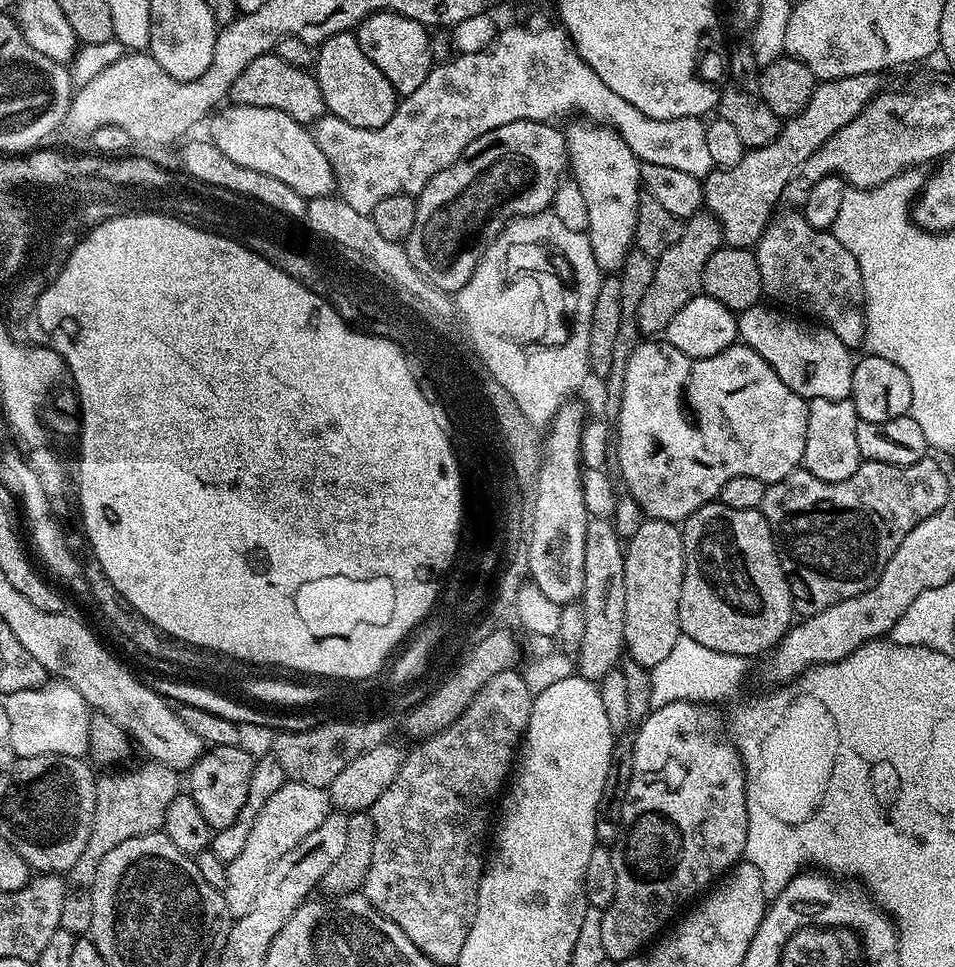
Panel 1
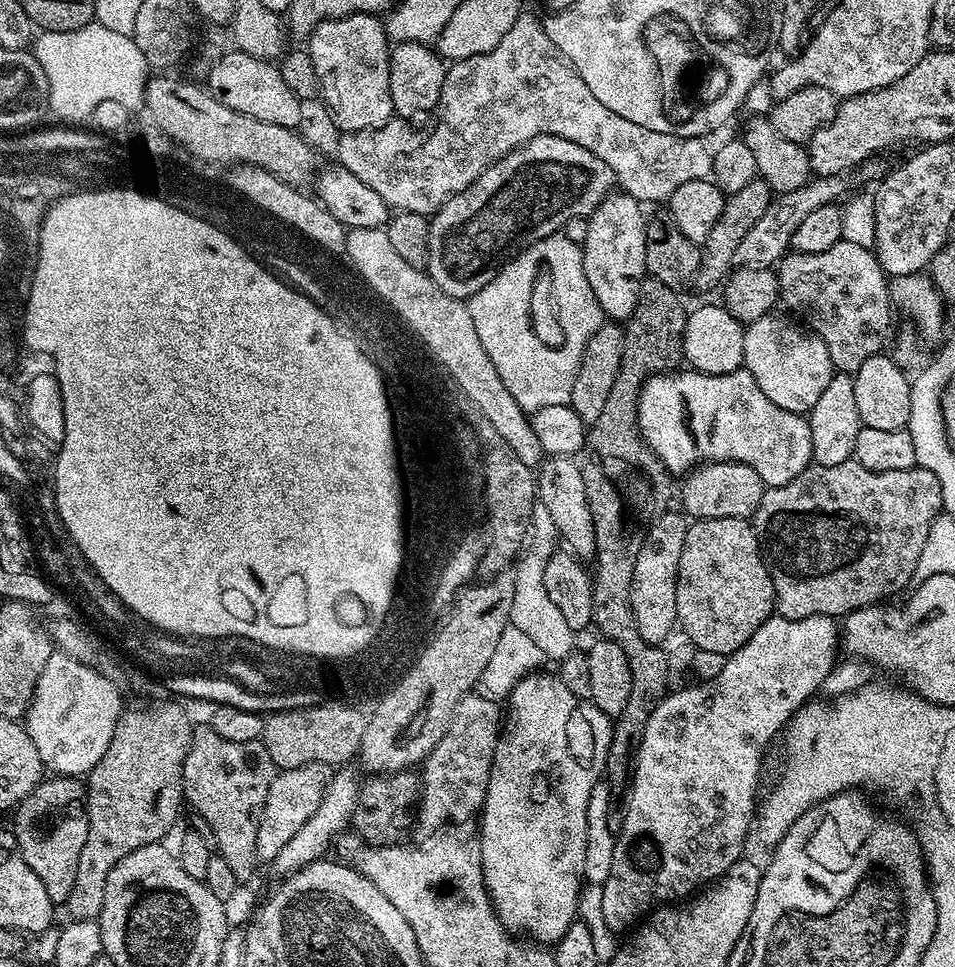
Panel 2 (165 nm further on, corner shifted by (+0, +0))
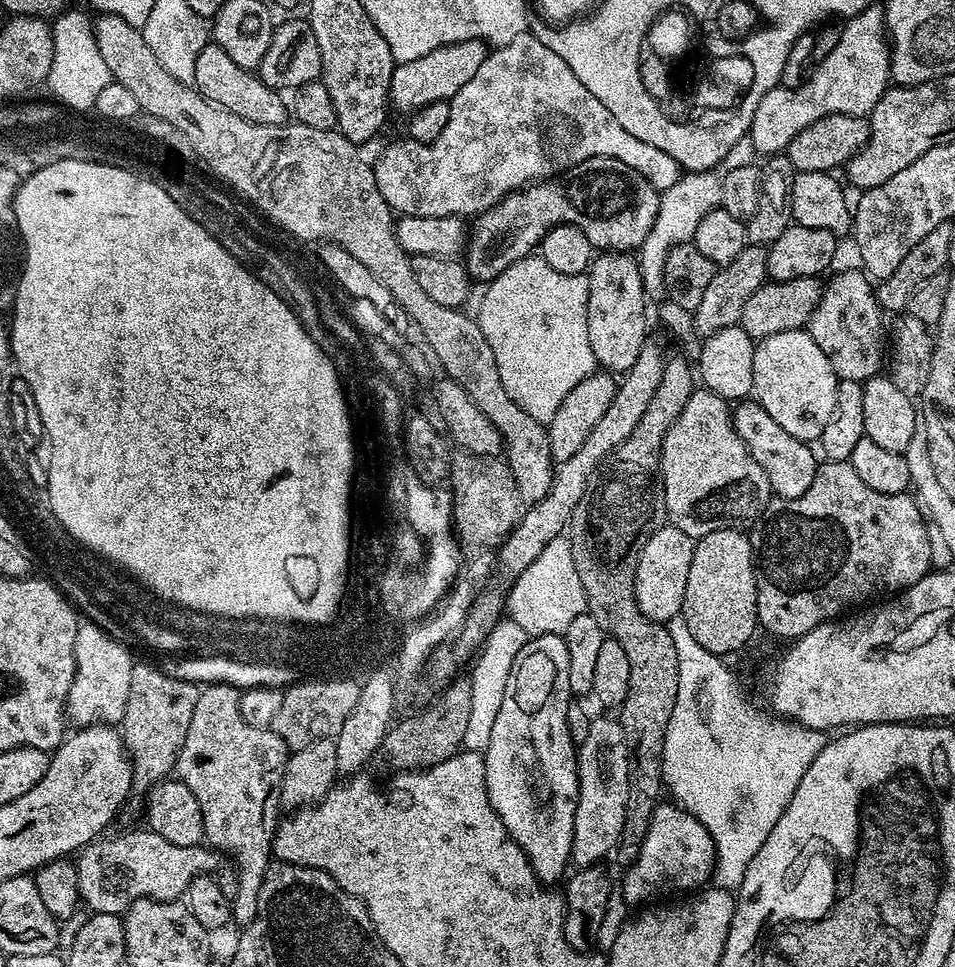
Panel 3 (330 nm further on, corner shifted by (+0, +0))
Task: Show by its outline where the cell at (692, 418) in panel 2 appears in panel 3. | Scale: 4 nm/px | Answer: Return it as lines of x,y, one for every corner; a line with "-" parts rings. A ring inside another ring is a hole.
755,402
737,403
732,414
732,425
736,427
742,442
746,442
754,462
766,470
766,478
779,499
798,498
810,490
810,482
814,482
818,467
817,453
811,443
794,438
794,434
786,434
786,430
782,430
782,426
778,426
778,422
766,414
764,407

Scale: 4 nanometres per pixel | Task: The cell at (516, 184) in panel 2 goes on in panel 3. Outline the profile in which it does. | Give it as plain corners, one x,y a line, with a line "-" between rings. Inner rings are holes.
590,158
577,164
567,173
566,178
549,178
529,183
527,188
518,188
509,196
503,196
494,206
490,206
471,221
470,231
466,236
466,247
462,252
462,263
473,281
487,282
498,278
502,270
506,270
523,256
531,256
540,247
540,240
548,231
559,224
578,226
590,238
593,249
610,252
631,253
639,249
642,242
652,232
660,213
661,193
638,170
630,170
626,162
618,162
618,158

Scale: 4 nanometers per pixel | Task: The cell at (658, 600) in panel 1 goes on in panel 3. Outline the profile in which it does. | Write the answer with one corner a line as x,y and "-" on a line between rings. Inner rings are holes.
666,522
650,534
650,542
646,542
642,554
638,554
638,570
634,574
634,594
638,608
646,618
667,625
668,621
683,613
686,578
690,578
690,562
694,559
695,549
696,540
682,534
682,530
670,523

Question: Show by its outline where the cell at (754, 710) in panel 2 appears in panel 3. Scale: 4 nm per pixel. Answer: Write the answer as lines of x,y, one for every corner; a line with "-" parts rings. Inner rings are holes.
657,803
654,818
650,818
650,830
646,830
646,842
642,842
638,858
623,873
622,895
629,906
647,905
671,892
688,894
703,889
713,879
716,871
716,843
706,826
702,826
698,818
694,818
679,804
664,803

